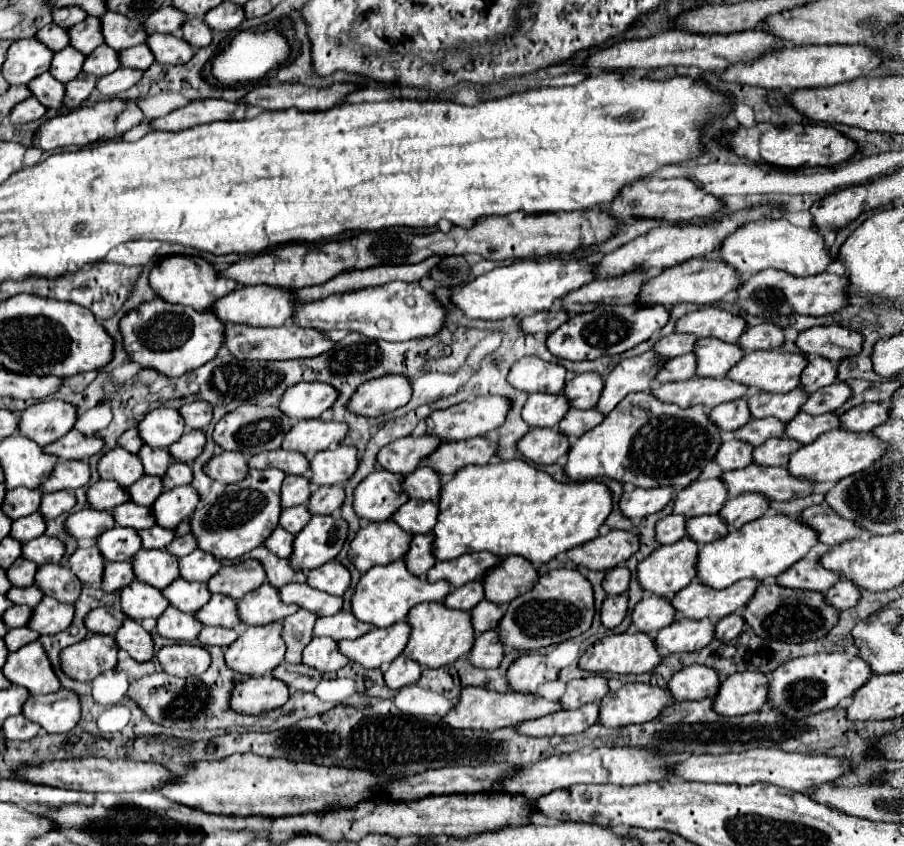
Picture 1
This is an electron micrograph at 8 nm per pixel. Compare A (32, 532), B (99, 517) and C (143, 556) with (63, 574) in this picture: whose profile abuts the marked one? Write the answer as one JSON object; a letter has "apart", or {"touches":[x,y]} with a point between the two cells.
{"A":"apart","B":"apart","C":"apart"}

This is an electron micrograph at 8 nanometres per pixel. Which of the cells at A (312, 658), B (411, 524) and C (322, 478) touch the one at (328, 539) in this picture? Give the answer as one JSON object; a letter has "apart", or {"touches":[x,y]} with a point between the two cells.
{"A":"apart","B":"apart","C":"apart"}

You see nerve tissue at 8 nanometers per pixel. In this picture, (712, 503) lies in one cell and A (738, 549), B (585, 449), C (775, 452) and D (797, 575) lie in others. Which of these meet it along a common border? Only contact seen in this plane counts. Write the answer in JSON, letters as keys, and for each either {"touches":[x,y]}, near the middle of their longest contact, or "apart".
{"A":"apart","B":{"touches":[688,485]},"C":"apart","D":"apart"}

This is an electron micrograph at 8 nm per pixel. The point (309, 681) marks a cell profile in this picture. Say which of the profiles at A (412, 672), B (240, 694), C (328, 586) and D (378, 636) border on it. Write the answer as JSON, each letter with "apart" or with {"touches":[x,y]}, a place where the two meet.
{"A":"apart","B":{"touches":[282,681]},"C":"apart","D":"apart"}

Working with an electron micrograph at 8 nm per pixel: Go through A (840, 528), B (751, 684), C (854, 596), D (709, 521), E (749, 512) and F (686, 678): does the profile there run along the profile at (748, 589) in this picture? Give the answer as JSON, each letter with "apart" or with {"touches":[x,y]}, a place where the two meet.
{"A":"apart","B":"apart","C":"apart","D":"apart","E":"apart","F":"apart"}

